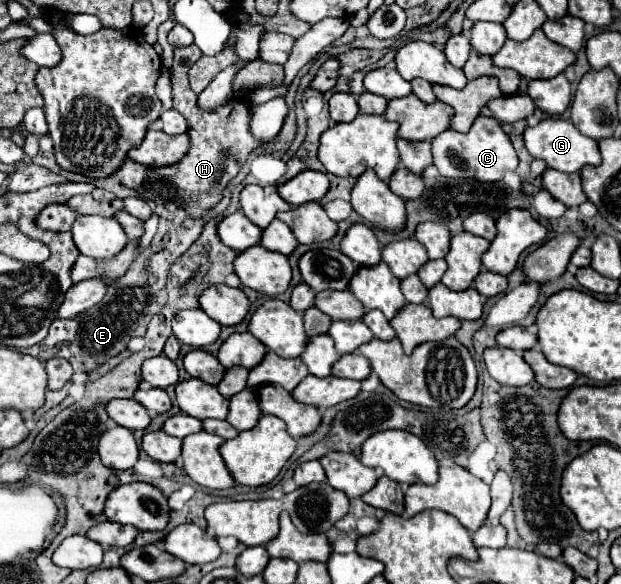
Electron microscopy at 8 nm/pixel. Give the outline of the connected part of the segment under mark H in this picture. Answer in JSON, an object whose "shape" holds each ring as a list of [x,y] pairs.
{"shape":[[[197,45],[175,49],[175,61],[171,67],[173,69],[173,79],[171,79],[173,107],[187,119],[189,133],[195,133],[195,135],[189,135],[191,147],[189,147],[187,155],[177,165],[159,167],[159,169],[147,169],[143,165],[137,165],[127,159],[121,165],[119,173],[115,173],[125,187],[135,189],[143,197],[153,199],[155,203],[161,203],[161,205],[175,203],[193,219],[203,217],[209,209],[213,209],[221,201],[229,181],[241,171],[249,153],[255,151],[257,147],[265,145],[265,141],[251,135],[251,129],[249,129],[251,107],[249,107],[245,95],[235,95],[217,109],[209,109],[209,111],[199,109],[197,95],[191,91],[189,81],[187,81],[187,71],[189,71],[191,63],[197,61],[199,57],[201,57],[201,49]]]}

